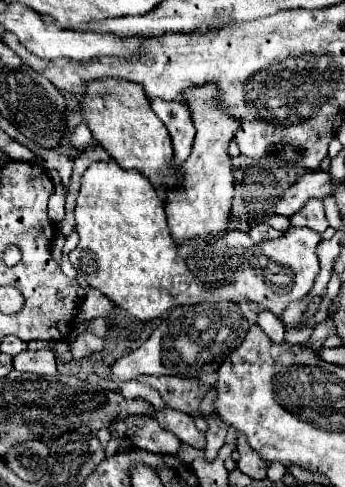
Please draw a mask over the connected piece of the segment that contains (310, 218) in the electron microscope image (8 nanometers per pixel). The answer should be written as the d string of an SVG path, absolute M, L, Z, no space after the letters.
M310 199L296 215L290 217L292 227L310 227L318 233L324 233L328 229L328 221L324 215L324 205L320 199Z

